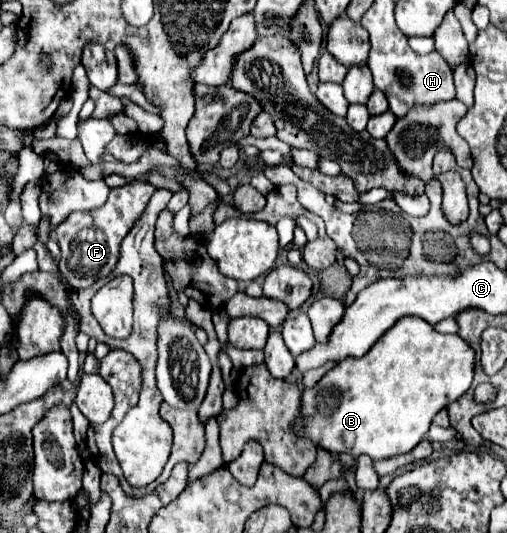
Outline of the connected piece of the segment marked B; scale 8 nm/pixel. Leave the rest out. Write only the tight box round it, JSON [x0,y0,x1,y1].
[295,316,475,460]

